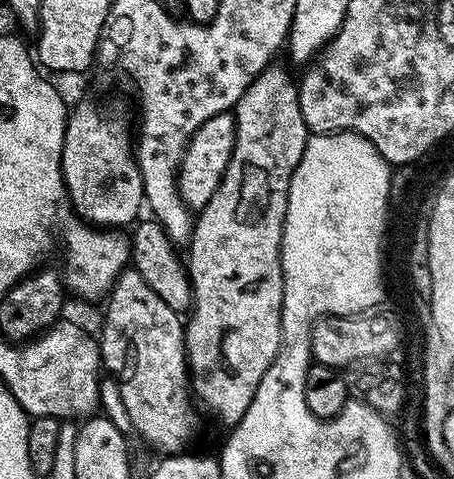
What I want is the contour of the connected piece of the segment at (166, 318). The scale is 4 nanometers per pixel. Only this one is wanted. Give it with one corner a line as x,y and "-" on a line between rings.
125,268
116,278
111,290
106,295
108,307
104,310
104,327
98,333
100,344
100,360
105,371
108,370
116,377
120,385
120,402
132,421
132,426
164,456
179,454
189,449
188,441
196,434
196,425
200,418
196,415
193,395
190,393
190,375
188,373
188,357
184,351
184,327
181,315
171,310
142,280
135,268

